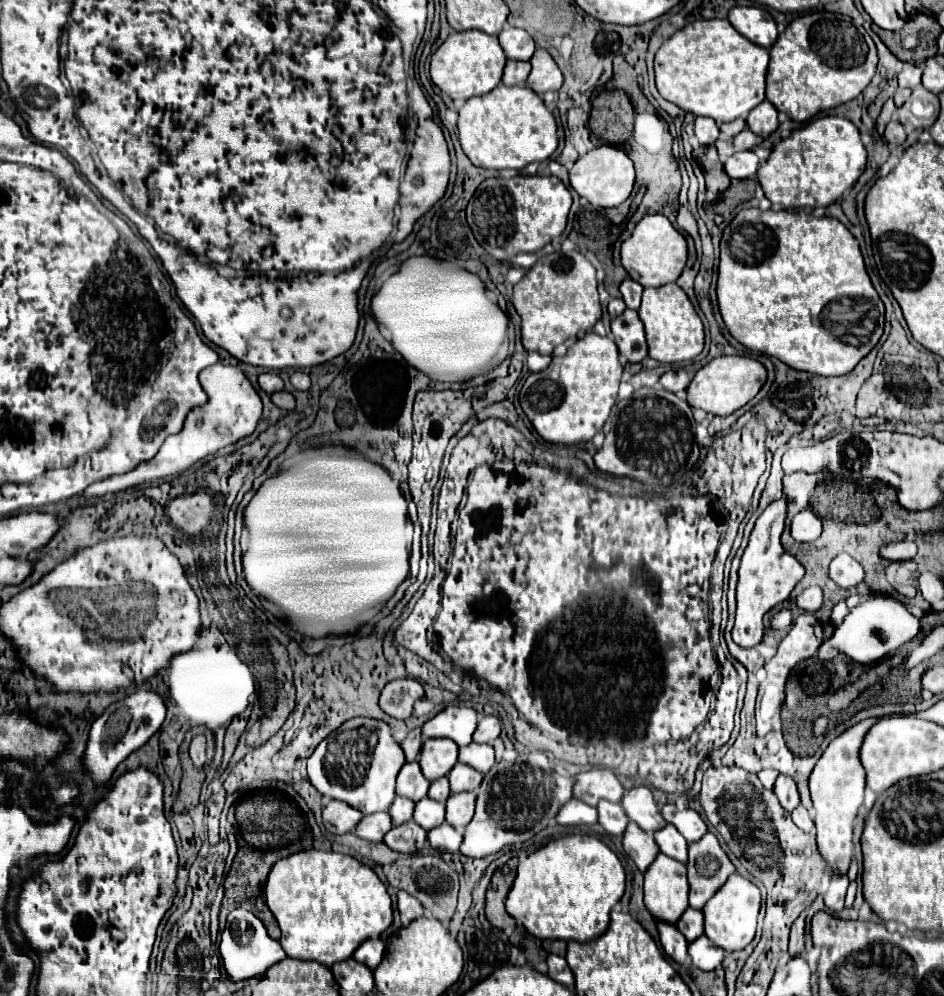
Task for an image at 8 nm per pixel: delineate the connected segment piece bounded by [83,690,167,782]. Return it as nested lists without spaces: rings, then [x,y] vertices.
[[[137,690],[111,706],[105,708],[105,712],[93,722],[89,732],[89,744],[85,750],[85,766],[89,768],[95,782],[107,782],[113,774],[113,770],[119,766],[121,760],[125,760],[133,750],[141,748],[163,724],[167,714],[167,706],[163,698],[157,692],[151,690]]]

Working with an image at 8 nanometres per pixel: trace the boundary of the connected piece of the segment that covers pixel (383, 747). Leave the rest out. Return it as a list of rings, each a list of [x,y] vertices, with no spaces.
[[[351,718],[331,732],[309,756],[311,784],[333,800],[347,802],[363,814],[387,812],[395,800],[395,780],[405,764],[405,752],[393,738],[387,722],[375,718]]]

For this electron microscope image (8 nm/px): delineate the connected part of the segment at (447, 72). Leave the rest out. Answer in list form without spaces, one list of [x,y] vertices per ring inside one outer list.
[[[465,30],[465,32],[453,32],[449,38],[433,52],[431,56],[431,80],[435,86],[441,88],[447,96],[453,100],[461,98],[473,98],[473,96],[483,96],[491,92],[503,74],[507,56],[497,40],[497,36],[483,34],[479,30]]]

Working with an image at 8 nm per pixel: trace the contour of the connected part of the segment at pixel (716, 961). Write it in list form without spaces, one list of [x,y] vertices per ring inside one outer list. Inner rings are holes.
[[[701,936],[701,940],[691,942],[689,952],[693,958],[693,966],[699,970],[715,970],[723,964],[725,958],[725,950],[715,946],[707,936]]]

